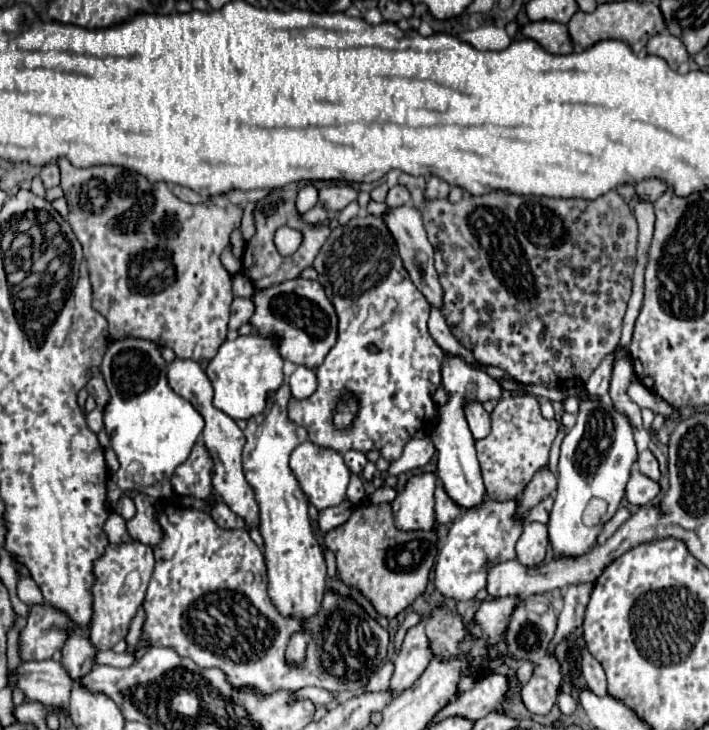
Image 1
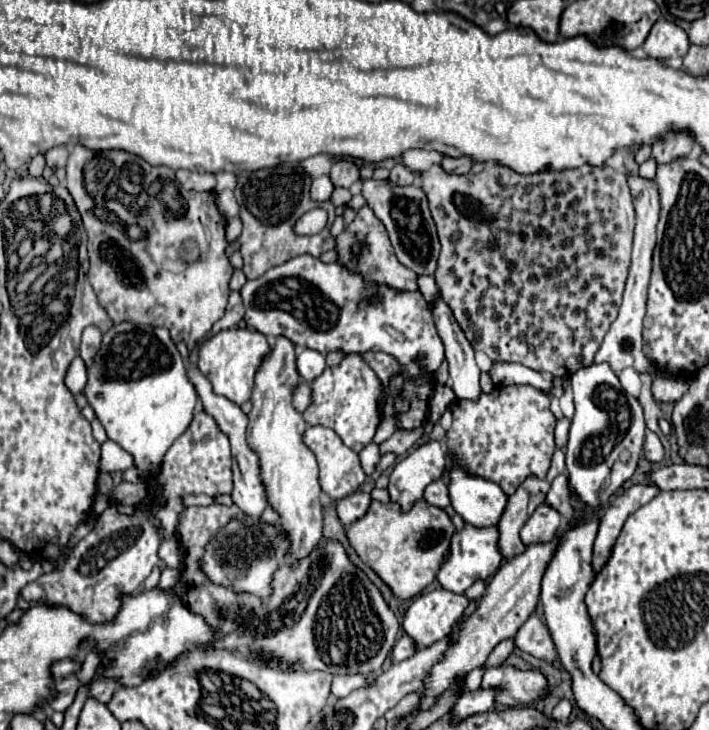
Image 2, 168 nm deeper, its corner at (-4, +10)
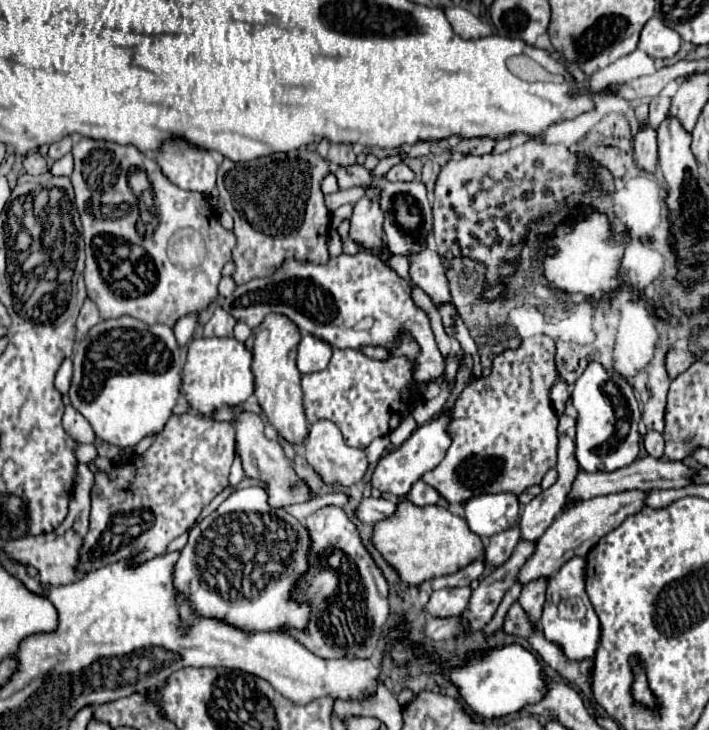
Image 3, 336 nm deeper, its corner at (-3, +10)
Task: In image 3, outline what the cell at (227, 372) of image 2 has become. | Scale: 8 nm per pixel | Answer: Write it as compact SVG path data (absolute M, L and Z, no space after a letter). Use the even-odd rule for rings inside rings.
M234 336L192 340L184 364L182 382L182 392L192 412L210 416L214 408L244 404L246 398L254 392L254 376L250 372L250 364L252 352L244 346L244 342L238 342Z

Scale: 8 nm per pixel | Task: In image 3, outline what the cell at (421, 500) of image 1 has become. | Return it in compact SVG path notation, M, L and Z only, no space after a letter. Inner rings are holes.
M442 416L438 420L426 422L424 426L416 428L412 432L412 436L394 452L386 454L372 476L372 486L378 488L380 492L388 492L394 494L398 498L406 498L410 494L410 488L424 476L424 472L430 472L432 468L436 468L436 464L440 464L440 460L444 460L446 450L450 446L450 436L446 434L446 424L448 424L448 416Z

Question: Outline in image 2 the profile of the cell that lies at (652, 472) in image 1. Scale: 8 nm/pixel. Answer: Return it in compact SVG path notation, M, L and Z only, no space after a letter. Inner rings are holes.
M645 432L645 446L643 446L643 456L651 462L661 462L663 456L665 456L665 450L663 450L663 444L659 440L659 436L655 432Z

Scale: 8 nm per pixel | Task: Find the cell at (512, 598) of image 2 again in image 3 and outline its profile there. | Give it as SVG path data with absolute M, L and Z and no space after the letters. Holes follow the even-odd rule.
M628 490L628 492L618 492L612 496L598 496L586 502L580 502L568 510L564 510L554 522L552 526L544 532L544 536L540 536L536 540L536 548L532 552L532 556L526 560L526 564L520 568L516 582L520 582L522 586L526 586L528 582L534 582L538 578L550 578L554 576L564 562L568 562L574 556L586 556L590 552L590 548L608 532L612 532L614 528L618 528L628 516L636 514L638 510L642 510L644 506L644 498L646 494L640 490Z

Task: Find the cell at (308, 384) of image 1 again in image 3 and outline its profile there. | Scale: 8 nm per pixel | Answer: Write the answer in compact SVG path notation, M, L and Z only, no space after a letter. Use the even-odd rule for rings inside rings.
M306 334L298 344L298 370L302 374L320 372L328 366L330 356L332 356L332 348L326 342Z

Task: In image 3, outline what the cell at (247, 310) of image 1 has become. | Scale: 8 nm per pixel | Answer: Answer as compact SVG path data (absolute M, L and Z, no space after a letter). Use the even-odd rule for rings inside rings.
M218 304L210 322L204 326L204 336L230 336L234 324L236 324L236 318L224 308L220 308Z

